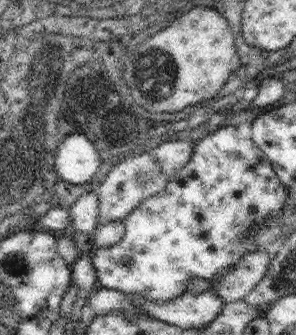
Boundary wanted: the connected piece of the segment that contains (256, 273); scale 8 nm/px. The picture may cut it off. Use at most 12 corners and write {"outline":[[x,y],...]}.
{"outline":[[273,251],[246,254],[210,282],[226,304],[268,272]]}

